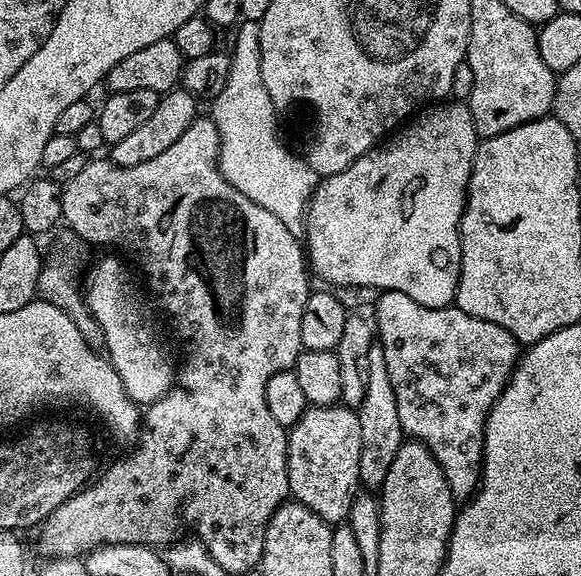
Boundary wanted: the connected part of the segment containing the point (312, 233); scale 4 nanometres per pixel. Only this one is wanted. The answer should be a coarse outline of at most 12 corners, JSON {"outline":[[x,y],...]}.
{"outline":[[434,102],[319,179],[333,286],[455,303],[480,137]]}

